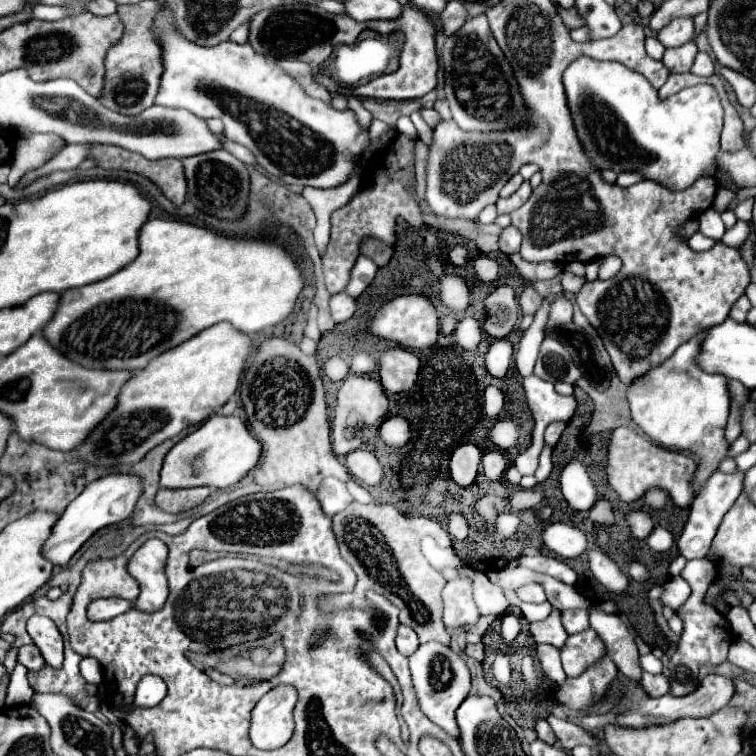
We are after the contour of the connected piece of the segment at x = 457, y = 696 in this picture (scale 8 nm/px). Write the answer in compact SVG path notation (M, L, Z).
M438 641L422 643L408 657L408 661L410 661L410 673L412 673L416 693L418 693L420 709L426 713L428 719L432 719L436 725L440 725L450 737L458 739L460 731L456 725L454 711L470 691L470 671L468 671L466 661L456 651L452 651L448 645L442 645Z

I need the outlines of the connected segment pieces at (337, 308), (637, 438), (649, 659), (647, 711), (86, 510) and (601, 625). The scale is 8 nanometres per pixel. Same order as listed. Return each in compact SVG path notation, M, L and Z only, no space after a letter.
M344 291L330 297L330 313L336 323L348 321L354 315L354 311L356 311L356 301L350 295L346 295Z
M612 431L608 443L608 459L606 459L606 477L618 497L626 503L638 501L646 495L648 489L668 491L672 501L678 507L688 507L694 501L694 461L678 451L668 451L654 445L648 437L638 435L636 431Z
M646 654L640 657L641 666L644 671L654 674L662 672L662 662L652 654Z
M708 675L700 687L694 691L694 695L686 695L686 697L674 697L674 695L662 695L658 699L652 699L652 697L646 697L644 689L640 685L630 685L628 691L626 691L626 697L620 705L636 705L634 711L630 713L624 713L618 717L616 725L620 727L642 727L642 725L648 725L648 723L666 723L666 721L676 721L676 719L682 719L682 717L706 717L706 715L712 715L714 711L718 711L720 707L724 707L726 703L730 703L730 699L734 697L734 681L728 679L728 677L722 677L722 675Z
M106 475L102 479L92 481L58 517L54 527L50 529L50 537L46 545L42 545L42 555L52 561L52 565L68 565L72 555L82 547L82 543L96 533L98 529L124 521L132 515L134 505L142 493L142 481L134 475Z
M598 605L590 609L590 627L600 635L606 645L606 653L614 659L620 673L630 679L638 679L640 663L638 663L638 649L630 629L622 623L618 615L604 613Z

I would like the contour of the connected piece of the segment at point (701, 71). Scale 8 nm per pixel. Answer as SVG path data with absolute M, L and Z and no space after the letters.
M698 53L694 59L694 65L690 69L694 75L702 75L702 77L710 77L714 75L714 61L706 55L706 53Z

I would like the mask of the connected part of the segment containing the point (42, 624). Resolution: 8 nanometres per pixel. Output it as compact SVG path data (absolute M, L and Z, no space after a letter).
M32 615L28 619L26 629L28 629L28 635L32 637L34 645L40 649L44 661L52 667L60 667L64 657L62 657L62 635L60 635L58 627L42 615Z

